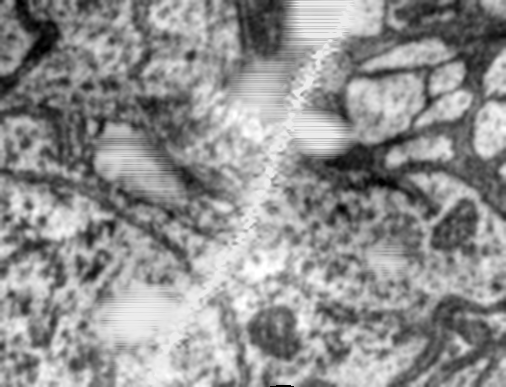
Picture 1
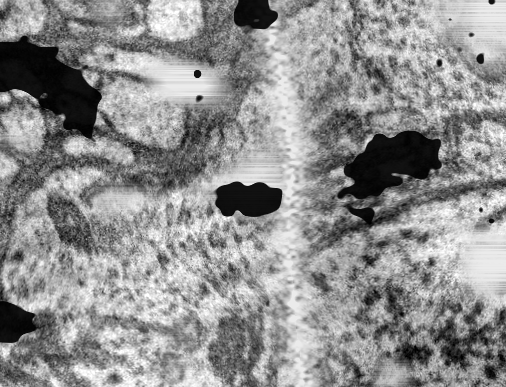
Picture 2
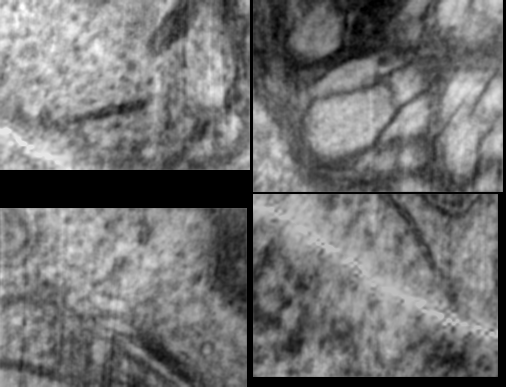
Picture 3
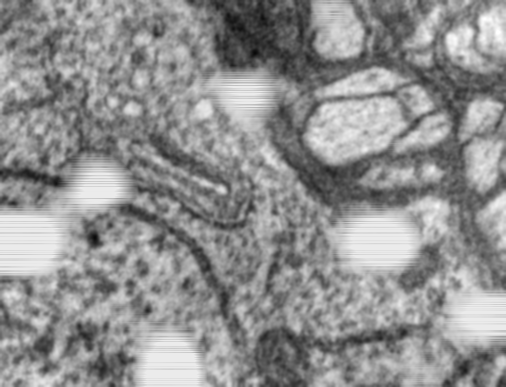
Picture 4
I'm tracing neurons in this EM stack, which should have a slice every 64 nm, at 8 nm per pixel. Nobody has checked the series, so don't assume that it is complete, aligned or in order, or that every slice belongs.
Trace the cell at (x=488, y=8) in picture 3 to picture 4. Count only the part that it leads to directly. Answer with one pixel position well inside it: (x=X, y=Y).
(x=505, y=38)

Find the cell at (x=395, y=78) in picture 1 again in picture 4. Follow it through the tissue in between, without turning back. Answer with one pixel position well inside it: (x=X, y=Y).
(x=343, y=129)

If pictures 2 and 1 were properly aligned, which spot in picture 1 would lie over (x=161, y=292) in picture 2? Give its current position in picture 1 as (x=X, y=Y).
(x=354, y=286)

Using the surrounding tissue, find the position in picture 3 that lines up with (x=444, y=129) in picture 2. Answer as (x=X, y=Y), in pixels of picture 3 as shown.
(x=63, y=312)

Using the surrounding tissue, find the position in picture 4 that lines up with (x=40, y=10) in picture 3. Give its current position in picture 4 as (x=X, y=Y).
(x=298, y=211)

